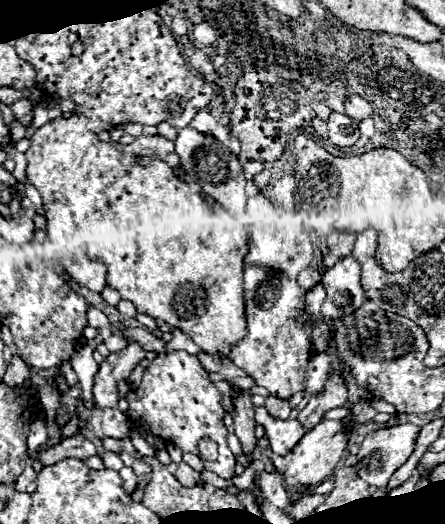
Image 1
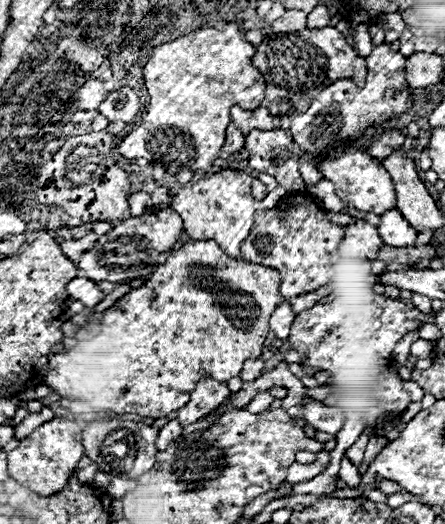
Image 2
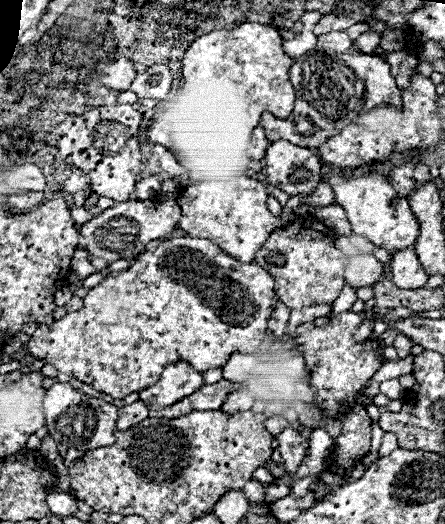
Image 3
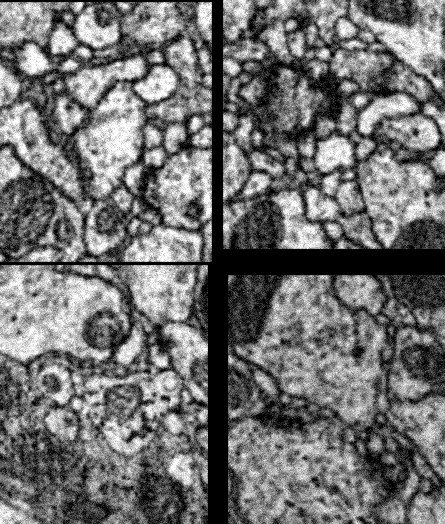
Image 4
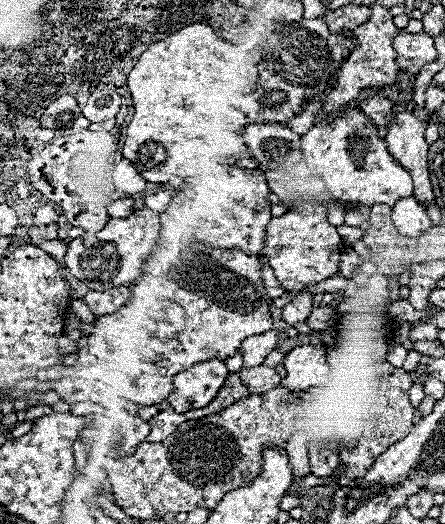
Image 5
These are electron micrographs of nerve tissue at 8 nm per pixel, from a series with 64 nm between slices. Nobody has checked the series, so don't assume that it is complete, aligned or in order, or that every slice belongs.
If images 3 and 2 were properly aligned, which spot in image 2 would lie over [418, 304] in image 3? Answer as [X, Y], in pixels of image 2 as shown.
[419, 258]

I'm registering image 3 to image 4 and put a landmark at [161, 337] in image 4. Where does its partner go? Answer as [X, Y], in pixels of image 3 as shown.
[167, 195]

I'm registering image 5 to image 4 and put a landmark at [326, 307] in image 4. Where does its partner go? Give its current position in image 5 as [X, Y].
[187, 352]

